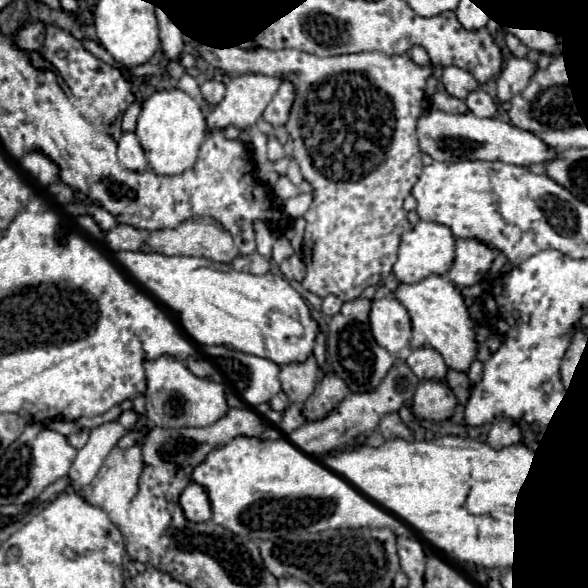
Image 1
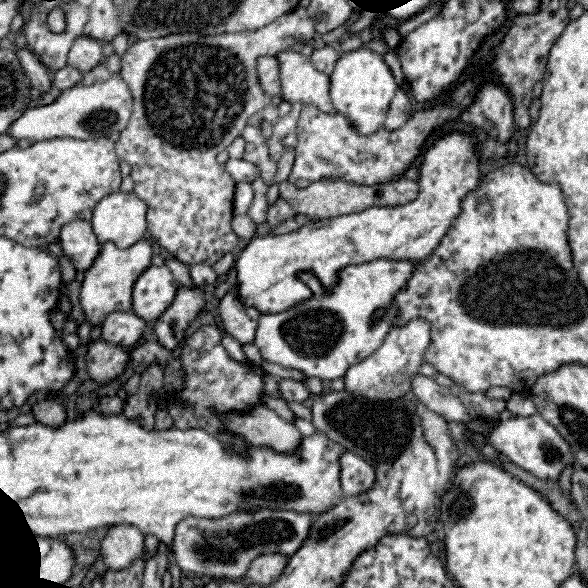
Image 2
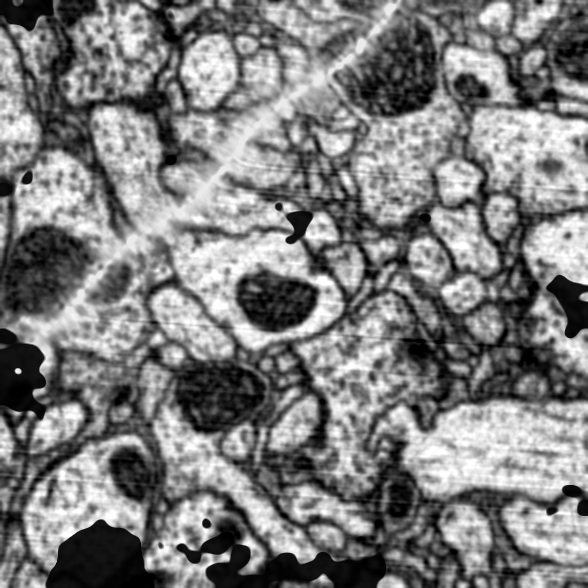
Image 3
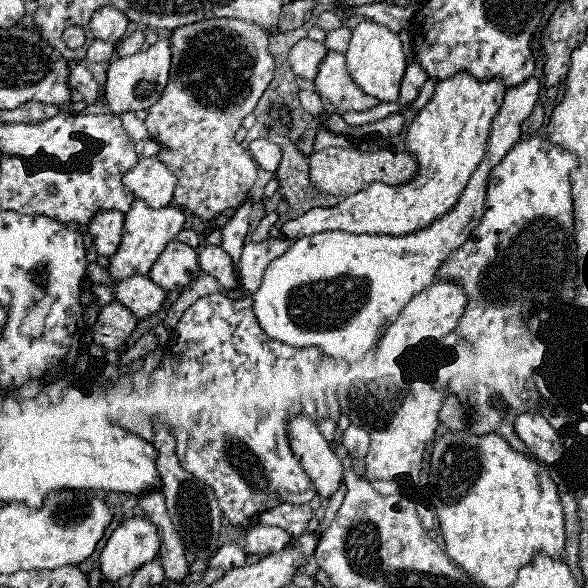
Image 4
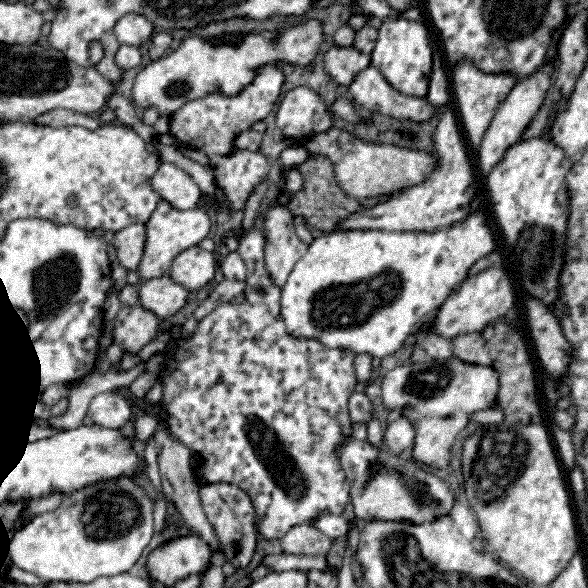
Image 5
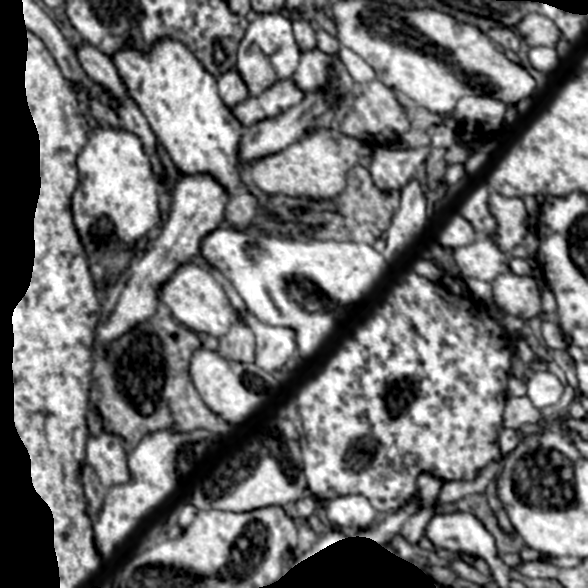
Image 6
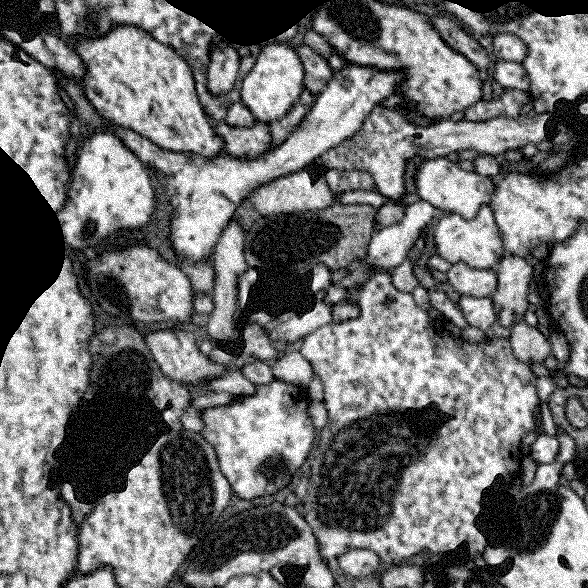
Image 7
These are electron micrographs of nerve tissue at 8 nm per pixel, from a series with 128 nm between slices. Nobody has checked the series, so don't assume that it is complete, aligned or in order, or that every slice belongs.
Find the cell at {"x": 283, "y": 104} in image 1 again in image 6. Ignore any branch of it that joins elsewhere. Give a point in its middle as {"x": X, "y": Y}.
{"x": 312, "y": 75}

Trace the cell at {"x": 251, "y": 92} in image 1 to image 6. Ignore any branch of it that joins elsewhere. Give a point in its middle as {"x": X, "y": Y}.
{"x": 285, "y": 94}

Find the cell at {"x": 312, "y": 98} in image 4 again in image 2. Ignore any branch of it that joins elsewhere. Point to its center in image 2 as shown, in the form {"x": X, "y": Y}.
{"x": 192, "y": 94}

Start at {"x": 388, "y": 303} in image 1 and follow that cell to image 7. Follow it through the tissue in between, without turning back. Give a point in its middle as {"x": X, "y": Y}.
{"x": 470, "y": 282}

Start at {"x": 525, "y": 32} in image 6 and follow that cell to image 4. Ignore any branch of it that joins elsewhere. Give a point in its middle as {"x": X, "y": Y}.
{"x": 107, "y": 24}

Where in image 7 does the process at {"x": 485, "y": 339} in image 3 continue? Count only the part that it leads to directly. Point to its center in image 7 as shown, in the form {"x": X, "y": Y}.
{"x": 530, "y": 347}

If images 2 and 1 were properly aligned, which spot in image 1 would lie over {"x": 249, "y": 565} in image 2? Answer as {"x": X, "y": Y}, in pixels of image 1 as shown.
{"x": 312, "y": 586}

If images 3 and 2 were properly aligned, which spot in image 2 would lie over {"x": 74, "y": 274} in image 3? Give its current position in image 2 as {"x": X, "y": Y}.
{"x": 502, "y": 283}

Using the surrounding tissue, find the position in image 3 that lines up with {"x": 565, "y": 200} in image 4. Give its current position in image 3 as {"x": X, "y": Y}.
{"x": 21, "y": 206}

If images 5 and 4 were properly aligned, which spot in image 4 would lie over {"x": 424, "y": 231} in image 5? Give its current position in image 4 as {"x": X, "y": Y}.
{"x": 393, "y": 232}

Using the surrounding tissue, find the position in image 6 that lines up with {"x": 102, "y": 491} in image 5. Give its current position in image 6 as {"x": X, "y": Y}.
{"x": 560, "y": 462}

